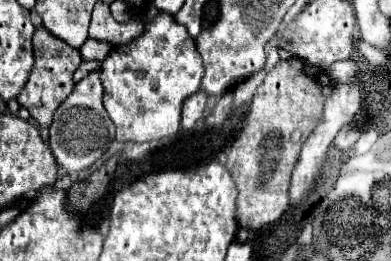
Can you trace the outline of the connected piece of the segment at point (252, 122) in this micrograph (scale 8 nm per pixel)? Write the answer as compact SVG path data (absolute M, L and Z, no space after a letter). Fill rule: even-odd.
M294 59L280 61L272 71L268 71L264 83L256 89L244 129L232 143L226 165L238 187L236 221L240 227L258 233L276 223L288 209L288 183L300 147L320 121L326 93L332 87L334 83L322 69L308 67L302 59ZM292 131L300 131L302 139L294 143L290 137Z

